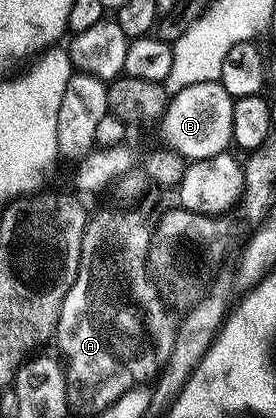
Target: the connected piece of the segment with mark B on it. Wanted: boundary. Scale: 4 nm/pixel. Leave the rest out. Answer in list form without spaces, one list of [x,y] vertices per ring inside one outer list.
[[[222,81],[189,84],[174,91],[168,97],[167,109],[163,111],[161,127],[166,149],[184,160],[196,162],[224,153],[229,146],[229,134],[225,125],[230,123],[228,87]]]

